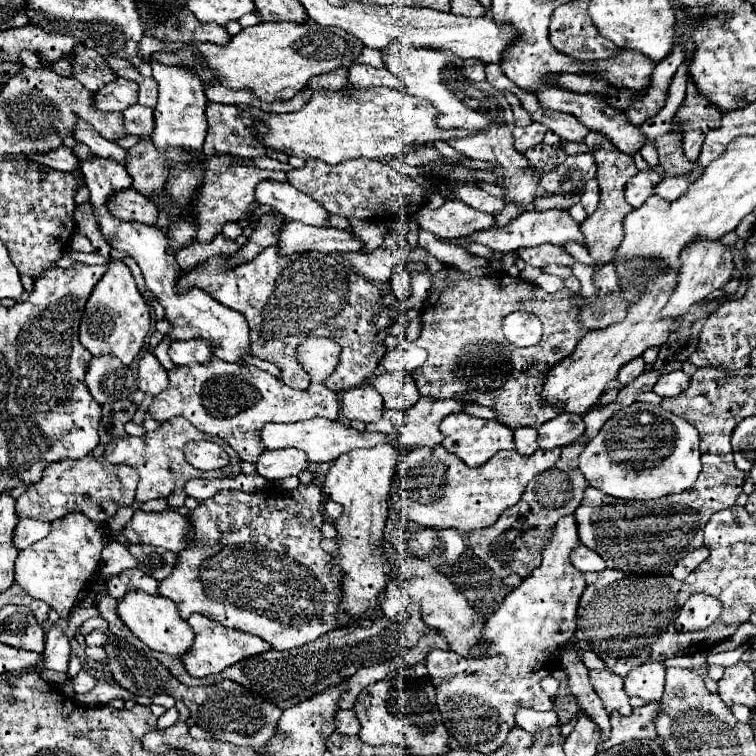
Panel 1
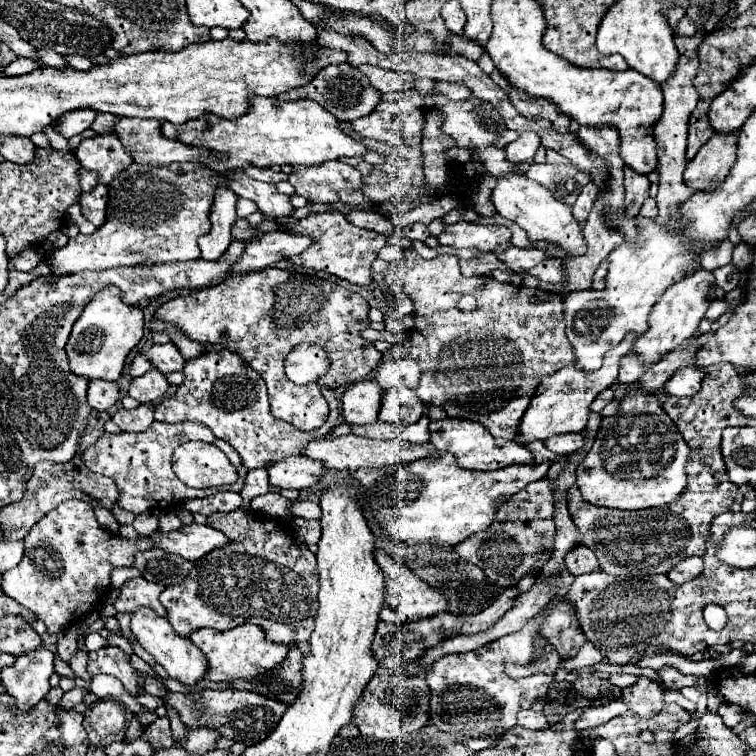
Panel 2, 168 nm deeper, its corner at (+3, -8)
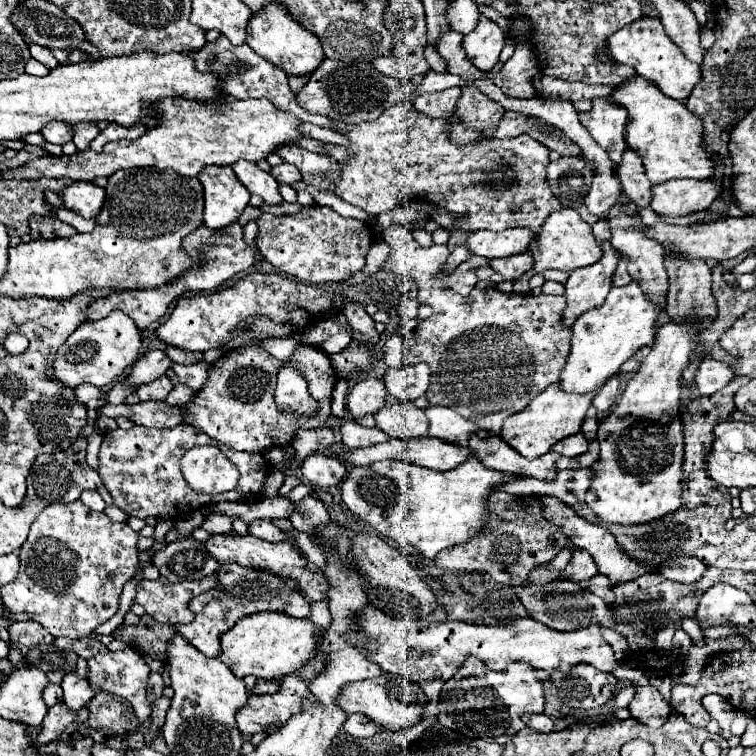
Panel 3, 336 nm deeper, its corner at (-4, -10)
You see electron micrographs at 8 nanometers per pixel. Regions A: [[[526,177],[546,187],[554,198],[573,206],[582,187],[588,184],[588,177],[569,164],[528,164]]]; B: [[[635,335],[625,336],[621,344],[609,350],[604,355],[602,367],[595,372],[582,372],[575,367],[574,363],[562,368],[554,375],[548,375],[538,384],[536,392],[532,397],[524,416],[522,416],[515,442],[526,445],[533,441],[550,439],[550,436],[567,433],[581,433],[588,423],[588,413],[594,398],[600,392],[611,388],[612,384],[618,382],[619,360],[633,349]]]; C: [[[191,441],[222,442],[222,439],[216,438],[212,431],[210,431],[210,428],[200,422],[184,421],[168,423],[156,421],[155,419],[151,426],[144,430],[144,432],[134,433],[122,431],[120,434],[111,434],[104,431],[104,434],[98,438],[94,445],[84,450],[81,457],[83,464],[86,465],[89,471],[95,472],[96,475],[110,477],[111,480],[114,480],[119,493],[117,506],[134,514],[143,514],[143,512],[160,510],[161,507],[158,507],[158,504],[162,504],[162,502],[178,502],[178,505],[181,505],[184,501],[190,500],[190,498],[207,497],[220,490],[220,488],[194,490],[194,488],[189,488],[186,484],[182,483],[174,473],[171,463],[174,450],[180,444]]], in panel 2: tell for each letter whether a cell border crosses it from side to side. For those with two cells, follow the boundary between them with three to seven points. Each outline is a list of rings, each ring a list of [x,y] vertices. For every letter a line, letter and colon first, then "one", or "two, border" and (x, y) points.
A: one
B: one
C: one

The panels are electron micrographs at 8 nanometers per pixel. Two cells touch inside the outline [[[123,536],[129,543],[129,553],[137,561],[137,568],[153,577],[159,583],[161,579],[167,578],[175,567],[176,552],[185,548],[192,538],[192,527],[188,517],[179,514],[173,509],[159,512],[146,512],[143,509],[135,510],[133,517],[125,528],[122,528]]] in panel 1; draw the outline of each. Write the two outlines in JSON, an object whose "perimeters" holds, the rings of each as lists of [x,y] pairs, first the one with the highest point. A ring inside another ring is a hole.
{"perimeters":[[[[170,508],[159,512],[135,510],[122,531],[129,545],[150,545],[175,553],[183,550],[192,538],[188,517]]],[[[135,544],[129,545],[128,550],[137,561],[136,567],[153,577],[158,583],[161,579],[167,578],[175,567],[176,553],[165,548]]]]}

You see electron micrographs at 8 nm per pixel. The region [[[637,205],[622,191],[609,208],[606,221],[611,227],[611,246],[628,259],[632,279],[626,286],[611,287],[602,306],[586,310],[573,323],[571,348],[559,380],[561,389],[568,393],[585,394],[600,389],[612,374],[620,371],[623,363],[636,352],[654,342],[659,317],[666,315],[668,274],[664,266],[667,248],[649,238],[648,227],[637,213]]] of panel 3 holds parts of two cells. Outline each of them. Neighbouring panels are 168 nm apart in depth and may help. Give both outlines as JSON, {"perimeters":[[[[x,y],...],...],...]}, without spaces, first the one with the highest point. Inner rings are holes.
{"perimeters":[[[[622,191],[617,201],[609,208],[606,221],[611,227],[611,246],[628,259],[628,271],[632,278],[641,281],[642,290],[654,302],[664,303],[668,292],[668,274],[664,266],[664,253],[667,248],[654,238],[649,238],[648,227],[637,213],[637,205]]],[[[635,278],[626,286],[611,287],[602,306],[586,310],[573,323],[569,357],[562,366],[558,383],[561,389],[576,394],[592,393],[593,390],[600,389],[638,350],[652,345],[656,324],[666,312],[666,303],[649,299],[642,290],[641,281]]]]}

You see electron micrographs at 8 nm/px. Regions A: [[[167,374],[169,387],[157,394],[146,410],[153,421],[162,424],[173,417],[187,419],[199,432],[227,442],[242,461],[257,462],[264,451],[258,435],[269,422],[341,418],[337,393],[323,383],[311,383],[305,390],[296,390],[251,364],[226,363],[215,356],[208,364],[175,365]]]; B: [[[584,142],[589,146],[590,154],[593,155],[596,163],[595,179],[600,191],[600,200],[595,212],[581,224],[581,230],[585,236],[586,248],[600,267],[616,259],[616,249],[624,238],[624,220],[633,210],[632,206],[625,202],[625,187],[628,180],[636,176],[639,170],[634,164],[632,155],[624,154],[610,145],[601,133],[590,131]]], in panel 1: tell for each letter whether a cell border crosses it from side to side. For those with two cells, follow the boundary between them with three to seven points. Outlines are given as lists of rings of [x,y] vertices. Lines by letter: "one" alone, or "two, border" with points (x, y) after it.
A: one
B: one

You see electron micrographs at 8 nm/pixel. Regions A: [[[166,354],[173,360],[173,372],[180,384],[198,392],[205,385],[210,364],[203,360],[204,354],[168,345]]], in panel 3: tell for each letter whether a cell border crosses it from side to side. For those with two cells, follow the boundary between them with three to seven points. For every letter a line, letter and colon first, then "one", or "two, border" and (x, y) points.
A: two, border (202, 360), (187, 364), (174, 363)

